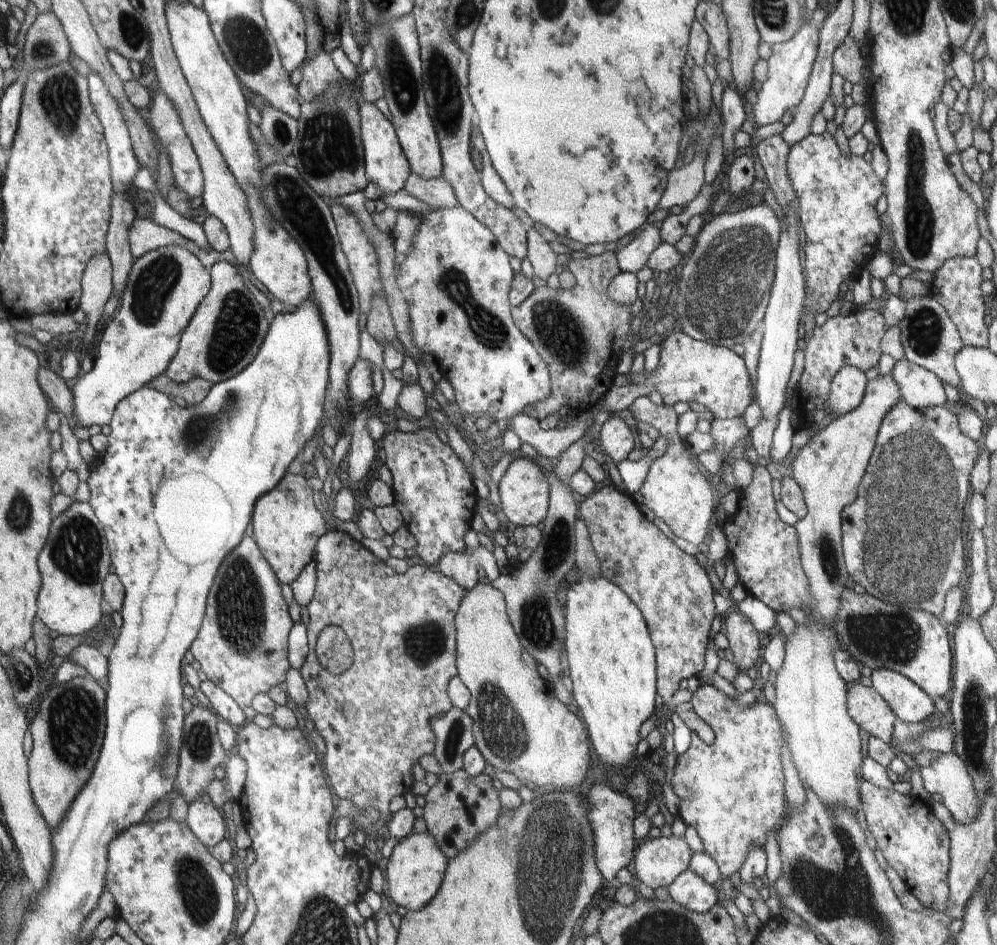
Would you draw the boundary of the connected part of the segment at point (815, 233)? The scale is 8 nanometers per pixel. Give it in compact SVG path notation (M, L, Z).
M828 131L820 135L809 134L804 140L791 146L786 168L790 182L794 184L794 192L798 196L800 221L803 235L806 236L806 244L804 244L806 296L804 296L801 316L803 325L802 319L808 316L815 317L819 312L826 312L832 306L832 302L838 298L840 284L853 283L858 272L864 270L872 255L877 252L882 223L876 203L884 193L884 186L880 178L874 174L871 164L863 157L854 154L843 155L836 144L836 138Z

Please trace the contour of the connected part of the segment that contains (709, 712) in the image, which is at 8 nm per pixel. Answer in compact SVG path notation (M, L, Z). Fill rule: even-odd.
M701 684L700 688L693 692L690 700L696 716L703 720L713 730L714 739L711 742L705 743L696 732L691 732L691 744L686 752L681 755L677 755L676 763L674 766L674 775L671 779L670 786L672 791L680 799L680 812L679 817L686 826L694 826L699 838L704 844L704 852L718 865L720 869L720 876L722 880L728 885L728 879L732 877L742 868L742 864L746 862L746 856L750 852L750 848L754 846L763 846L766 842L766 836L770 830L777 832L781 827L783 820L787 816L787 802L785 800L785 788L784 788L784 772L782 768L782 748L784 748L784 738L781 732L781 726L776 718L776 713L772 704L768 702L759 702L756 700L751 706L742 708L737 698L732 696L726 696L721 690L714 688L712 684Z

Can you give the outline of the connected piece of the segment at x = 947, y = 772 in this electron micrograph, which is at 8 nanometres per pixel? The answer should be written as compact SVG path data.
M939 752L930 766L920 768L924 788L930 794L937 793L942 798L942 803L948 808L948 812L953 816L953 819L964 826L974 824L980 814L981 801L974 790L974 784L968 774L966 765L960 757L954 752Z

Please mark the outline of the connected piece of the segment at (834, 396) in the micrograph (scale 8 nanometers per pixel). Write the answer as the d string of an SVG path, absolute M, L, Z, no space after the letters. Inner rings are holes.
M843 366L832 378L826 412L836 419L858 408L866 392L867 380L866 374L857 367Z

